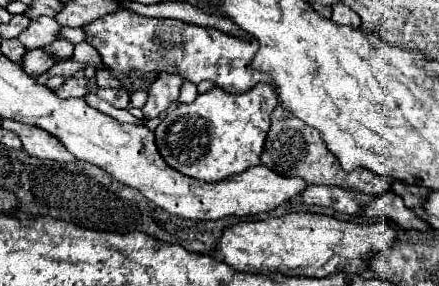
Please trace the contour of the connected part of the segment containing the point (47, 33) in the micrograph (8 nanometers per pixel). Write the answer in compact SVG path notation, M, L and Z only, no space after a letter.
M38 16L36 20L32 20L28 24L28 30L24 30L24 34L20 34L18 40L24 44L26 50L42 48L42 46L46 46L46 44L56 40L58 30L60 30L60 24L54 18Z

